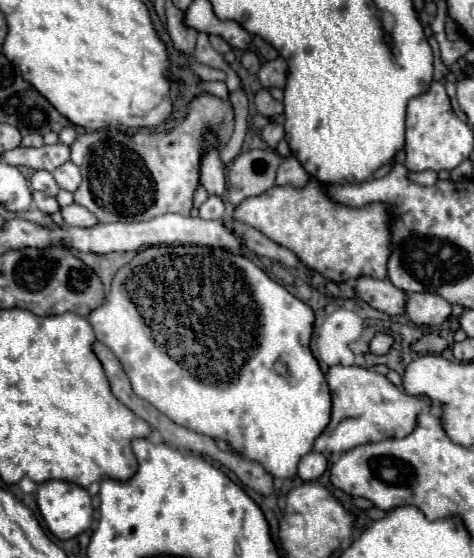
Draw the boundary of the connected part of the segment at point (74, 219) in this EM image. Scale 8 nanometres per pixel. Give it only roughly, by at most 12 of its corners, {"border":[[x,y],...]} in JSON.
{"border":[[80,204],[62,208],[66,226],[94,226],[96,216]]}

